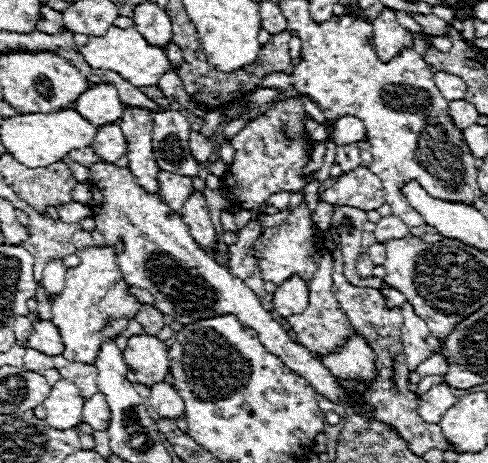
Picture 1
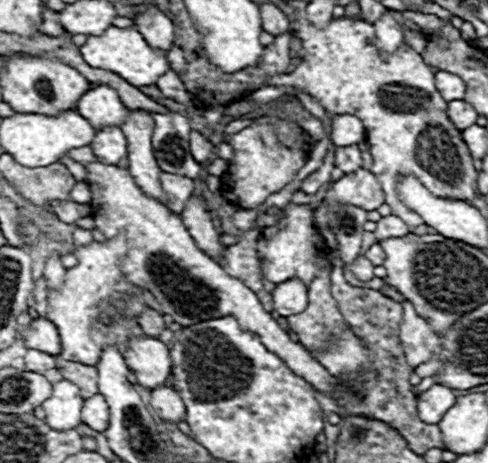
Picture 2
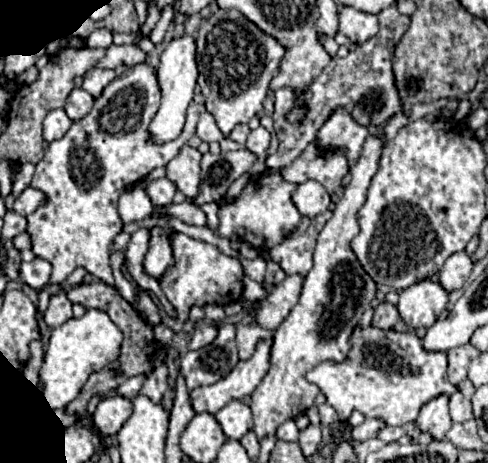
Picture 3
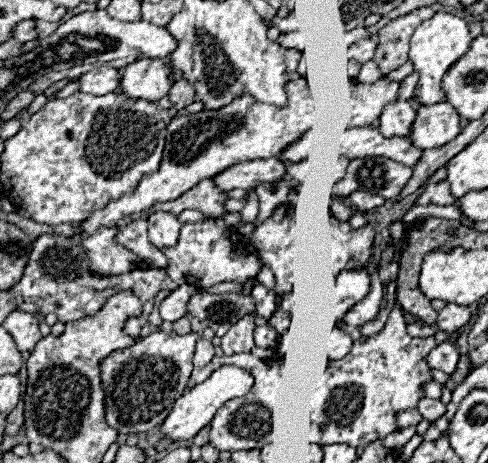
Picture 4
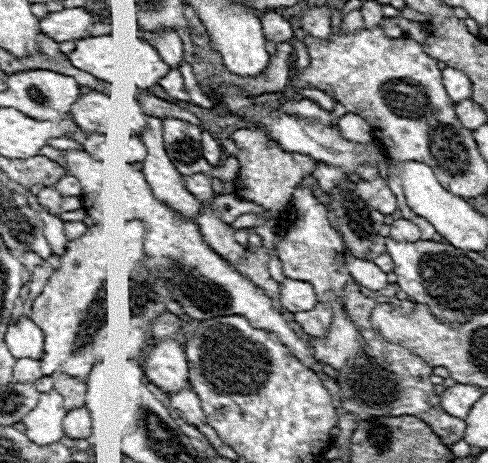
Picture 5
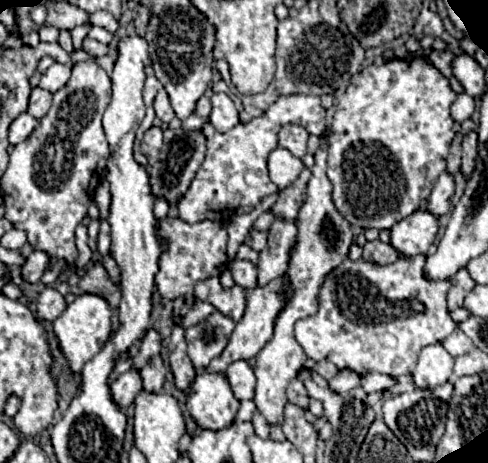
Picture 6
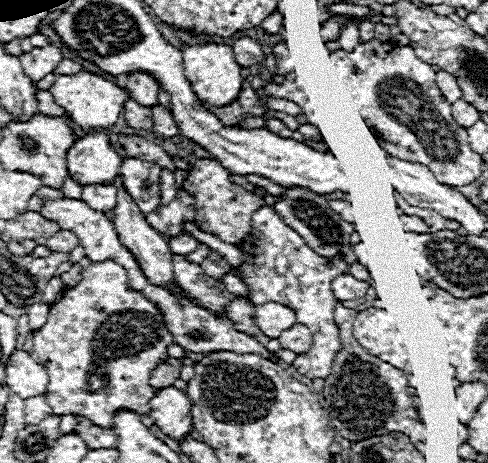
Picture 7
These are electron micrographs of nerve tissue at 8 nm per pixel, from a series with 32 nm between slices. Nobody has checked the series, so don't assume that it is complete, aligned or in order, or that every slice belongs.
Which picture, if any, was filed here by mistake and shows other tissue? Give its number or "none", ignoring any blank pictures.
none

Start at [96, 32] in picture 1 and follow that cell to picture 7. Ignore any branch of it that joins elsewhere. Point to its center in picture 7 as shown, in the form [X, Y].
[44, 60]

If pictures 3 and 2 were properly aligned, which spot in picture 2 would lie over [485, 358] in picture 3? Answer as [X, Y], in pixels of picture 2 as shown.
[77, 403]

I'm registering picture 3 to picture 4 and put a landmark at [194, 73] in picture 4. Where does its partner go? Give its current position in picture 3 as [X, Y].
[393, 336]

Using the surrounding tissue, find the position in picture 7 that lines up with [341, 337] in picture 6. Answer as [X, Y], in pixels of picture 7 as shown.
[94, 304]

